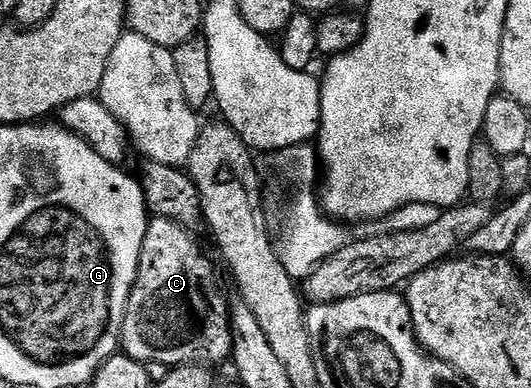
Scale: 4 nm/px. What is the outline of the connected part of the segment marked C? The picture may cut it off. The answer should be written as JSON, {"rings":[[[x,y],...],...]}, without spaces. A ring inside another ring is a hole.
{"rings":[[[152,217],[148,221],[137,268],[137,280],[129,292],[119,337],[122,353],[133,360],[142,363],[156,361],[172,368],[188,364],[226,363],[231,357],[232,307],[229,302],[227,306],[227,298],[219,287],[219,278],[211,271],[211,262],[207,259],[202,244],[191,233],[188,227],[168,218]]]}

